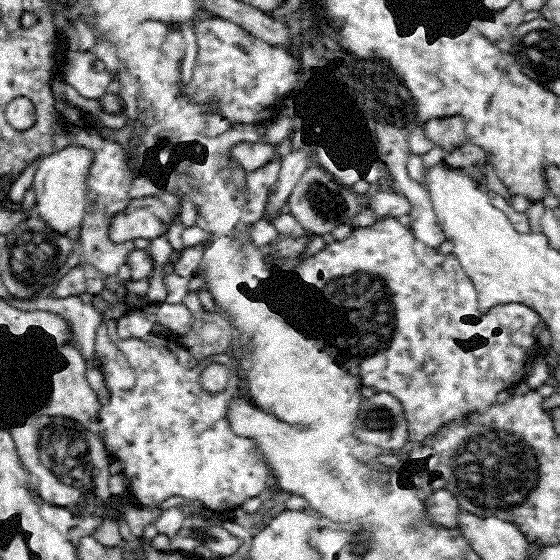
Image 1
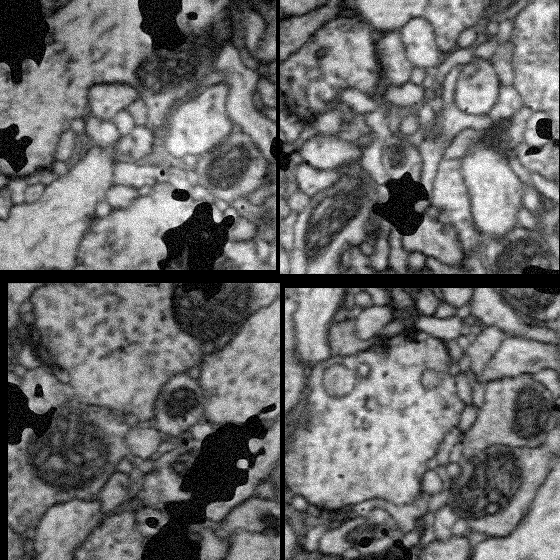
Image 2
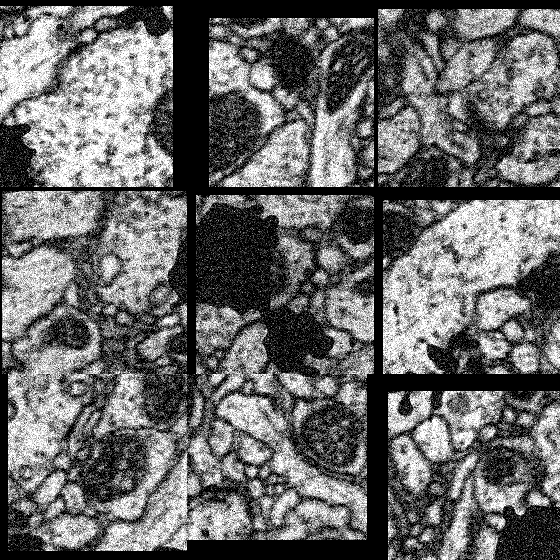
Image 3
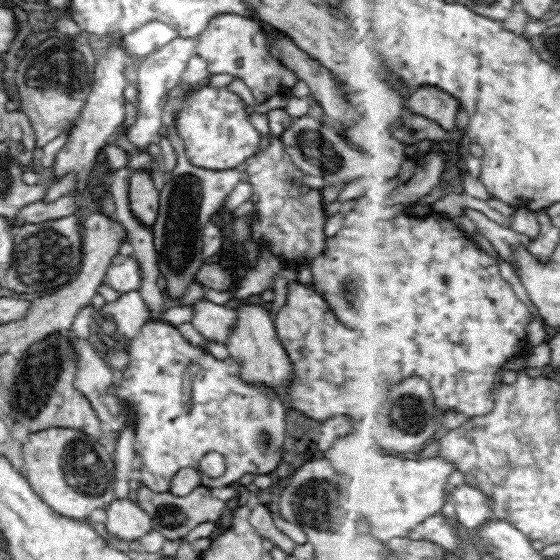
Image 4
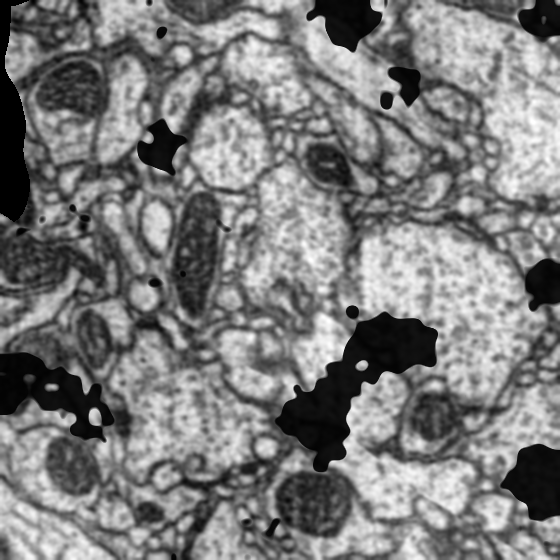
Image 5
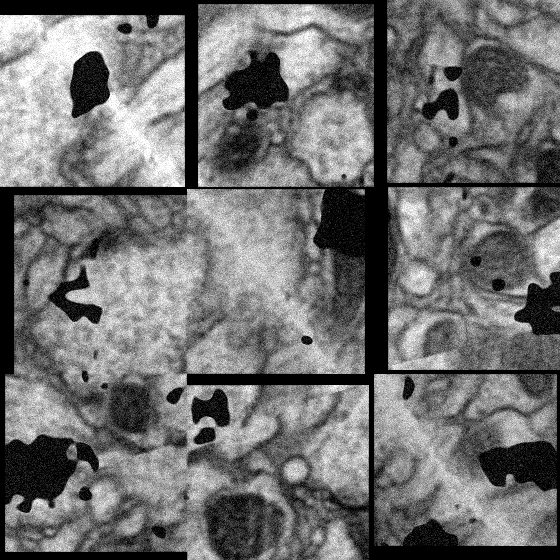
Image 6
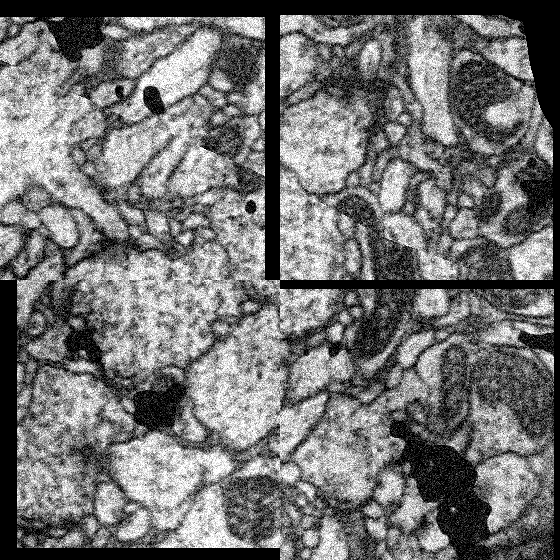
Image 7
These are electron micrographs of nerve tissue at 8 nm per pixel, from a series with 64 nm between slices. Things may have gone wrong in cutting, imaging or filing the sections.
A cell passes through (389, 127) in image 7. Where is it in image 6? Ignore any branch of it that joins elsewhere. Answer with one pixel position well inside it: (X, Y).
(441, 59)

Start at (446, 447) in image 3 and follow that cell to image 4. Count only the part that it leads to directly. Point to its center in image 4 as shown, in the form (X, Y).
(153, 35)

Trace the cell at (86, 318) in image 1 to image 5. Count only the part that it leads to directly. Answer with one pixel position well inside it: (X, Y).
(63, 317)

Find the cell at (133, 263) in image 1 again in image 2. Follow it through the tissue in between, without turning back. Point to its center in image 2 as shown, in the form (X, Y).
(426, 302)

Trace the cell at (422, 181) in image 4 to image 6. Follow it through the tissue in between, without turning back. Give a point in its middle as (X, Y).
(154, 211)

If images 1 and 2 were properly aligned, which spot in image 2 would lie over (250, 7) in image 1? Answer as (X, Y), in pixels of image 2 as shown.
(319, 5)

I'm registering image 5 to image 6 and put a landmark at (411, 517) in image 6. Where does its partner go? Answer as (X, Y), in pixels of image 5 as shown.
(152, 520)

